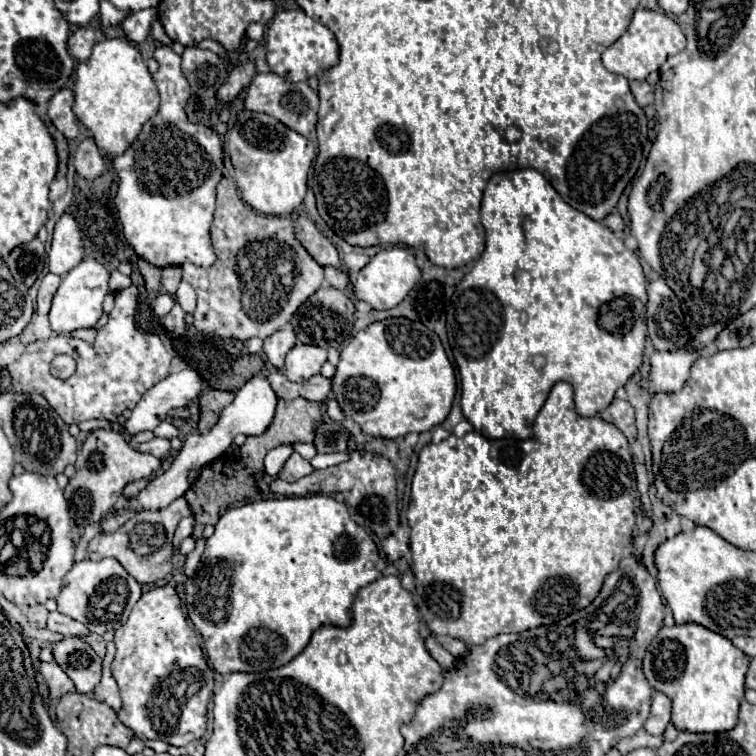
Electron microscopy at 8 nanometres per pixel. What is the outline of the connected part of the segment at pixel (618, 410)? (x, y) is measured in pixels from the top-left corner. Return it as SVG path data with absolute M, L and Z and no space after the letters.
M614 399L602 413L600 417L612 425L616 425L630 443L636 441L636 423L634 423L634 409L628 401L624 399Z

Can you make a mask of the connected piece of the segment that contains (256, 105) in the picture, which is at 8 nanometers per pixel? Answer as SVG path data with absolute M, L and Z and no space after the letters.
M258 73L254 81L246 87L244 107L256 113L268 113L278 121L282 121L284 125L288 125L290 129L298 131L300 135L310 137L318 119L318 93L312 91L306 81L290 83L276 73Z

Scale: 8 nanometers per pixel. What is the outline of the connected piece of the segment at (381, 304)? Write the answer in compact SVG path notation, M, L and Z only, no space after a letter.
M390 247L378 251L356 275L354 283L354 297L368 303L372 309L392 309L396 307L416 285L420 279L420 269L414 261L414 255L402 247Z

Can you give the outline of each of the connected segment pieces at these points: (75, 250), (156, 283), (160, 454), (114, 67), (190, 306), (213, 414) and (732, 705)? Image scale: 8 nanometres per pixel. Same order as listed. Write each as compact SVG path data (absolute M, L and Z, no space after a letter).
M64 213L54 227L52 247L48 253L48 269L50 273L66 275L82 261L82 257L84 257L84 247L78 223L70 213Z
M138 261L138 269L140 269L140 273L142 273L142 277L144 277L144 283L146 283L146 291L148 291L148 295L154 299L158 293L160 293L160 271L162 269L158 269L158 267L154 267L154 265L150 265L148 261Z
M154 437L154 439L148 441L148 443L138 443L136 449L142 451L142 453L150 453L150 455L154 455L154 457L158 457L158 459L166 459L166 457L170 455L170 441L168 441L168 439L158 439L158 437Z
M104 39L94 45L88 61L76 67L74 113L78 121L94 135L104 155L116 157L138 137L144 121L156 113L160 95L140 49L126 39Z
M182 281L178 291L176 291L176 301L182 305L182 309L186 314L193 314L194 307L196 307L196 291L190 283Z
M210 389L200 397L200 423L198 427L214 427L222 409L234 399L232 391Z
M702 625L662 627L650 641L642 659L642 671L652 689L672 701L672 723L678 731L722 733L736 725L738 707L744 697L744 675L748 657L730 639L704 629Z

